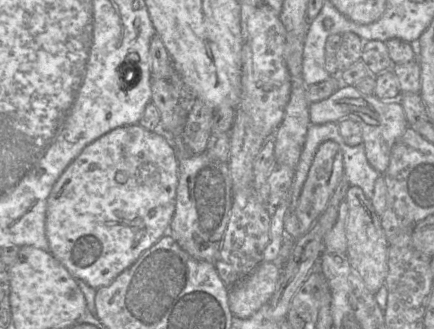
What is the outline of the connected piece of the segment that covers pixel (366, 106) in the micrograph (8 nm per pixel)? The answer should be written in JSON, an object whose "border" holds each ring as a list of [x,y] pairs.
{"border":[[[342,85],[327,99],[309,105],[309,119],[311,124],[338,123],[345,118],[352,119],[359,124],[367,160],[376,171],[383,174],[390,162],[392,146],[409,127],[399,100],[380,100],[374,94],[367,95],[359,92],[354,85]]]}

